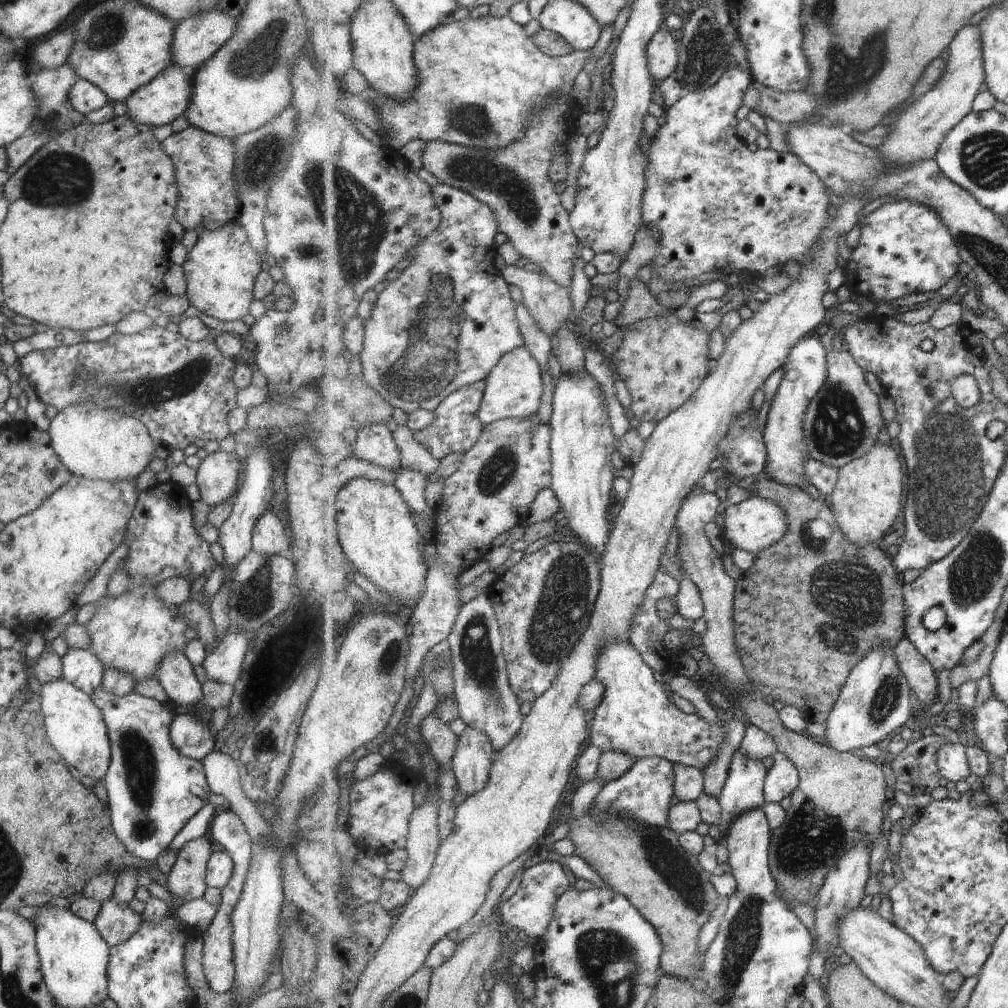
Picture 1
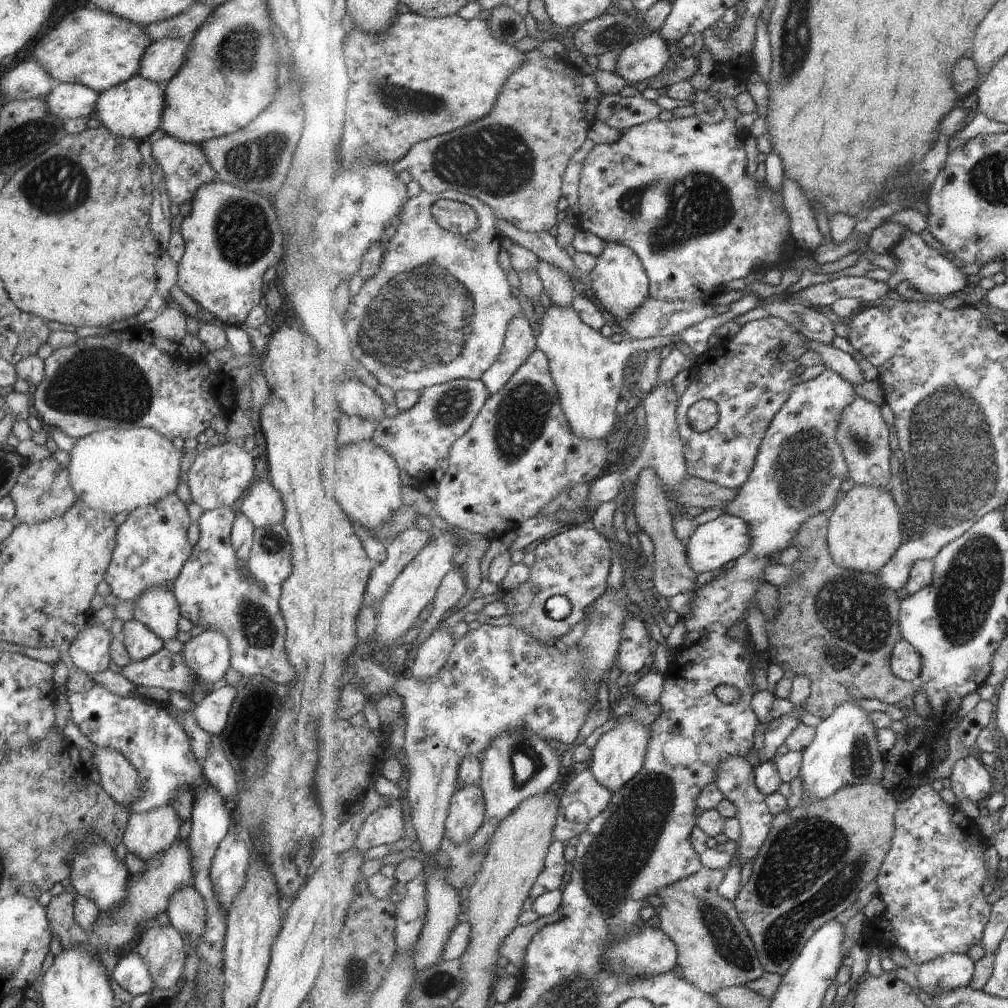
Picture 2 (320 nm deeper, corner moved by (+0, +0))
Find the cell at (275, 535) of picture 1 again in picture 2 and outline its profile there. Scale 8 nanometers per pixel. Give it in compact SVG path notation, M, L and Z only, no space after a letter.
M256 480L244 492L239 508L254 528L281 522L283 504L269 480Z

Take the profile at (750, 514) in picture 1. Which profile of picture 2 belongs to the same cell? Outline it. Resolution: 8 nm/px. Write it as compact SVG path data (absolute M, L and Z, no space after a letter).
M724 513L720 517L699 525L691 535L687 544L687 556L691 568L697 574L718 571L731 561L736 561L749 550L753 532L742 518Z

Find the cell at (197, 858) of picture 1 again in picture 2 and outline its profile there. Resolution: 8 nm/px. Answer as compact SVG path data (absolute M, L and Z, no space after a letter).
M191 885L180 888L170 896L165 914L170 926L182 936L185 948L193 951L207 918L203 897Z

